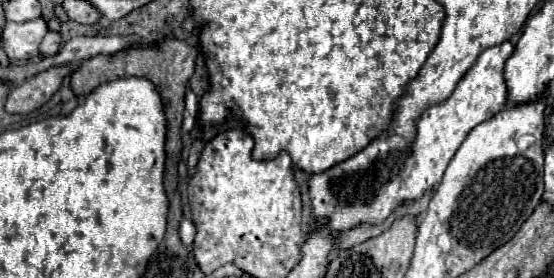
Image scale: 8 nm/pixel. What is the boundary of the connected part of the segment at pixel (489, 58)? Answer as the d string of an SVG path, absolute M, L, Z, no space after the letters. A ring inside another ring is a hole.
M503 42L499 46L487 48L475 62L475 66L461 78L455 92L441 104L435 104L427 108L421 118L417 120L417 136L413 140L405 140L401 136L389 136L389 138L375 138L369 146L359 150L355 156L347 158L345 162L339 162L337 166L311 174L309 178L309 194L311 194L311 206L313 206L313 218L329 218L329 226L325 230L331 230L333 234L341 230L349 230L361 222L379 224L383 222L397 204L405 200L417 200L427 190L431 190L435 184L441 182L443 172L455 152L459 150L461 142L467 138L467 134L481 122L489 120L493 114L501 112L507 104L507 84L503 76L503 68L507 58L513 54L513 44Z

